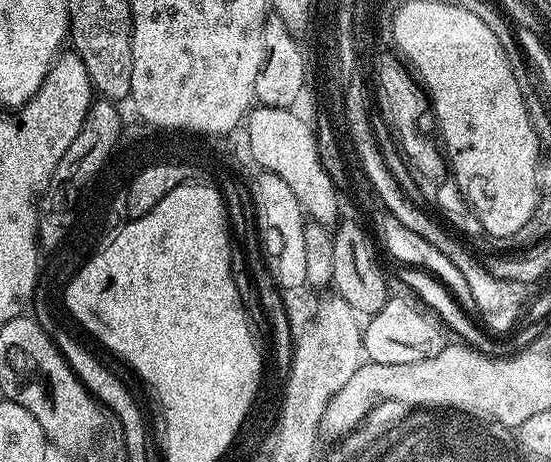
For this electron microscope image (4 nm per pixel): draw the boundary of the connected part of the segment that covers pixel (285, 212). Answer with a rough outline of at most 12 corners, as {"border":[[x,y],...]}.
{"border":[[267,171],[251,190],[264,267],[278,289],[307,285],[307,217]]}

